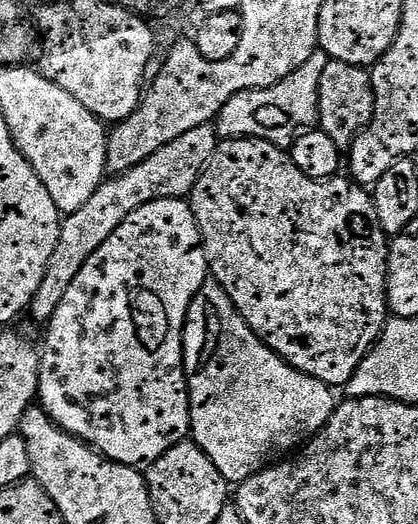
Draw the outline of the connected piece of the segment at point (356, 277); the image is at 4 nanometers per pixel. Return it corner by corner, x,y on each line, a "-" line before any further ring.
235,137
226,139
215,149
210,162
205,165
198,182
190,192
188,204
194,213
198,230
202,233
202,247
206,251
208,273
221,285
230,297
230,302
238,309
238,313
246,320
246,325
282,360
287,361
293,369
307,373
309,377
320,379
331,387
344,387
352,379
356,367
366,358
375,341
382,334
382,327
388,320
386,303
386,250
387,234
382,232
378,216
374,210
374,198
369,192
361,189
361,184
347,179
345,176
309,177
296,167
285,148
273,141
261,141
259,137

